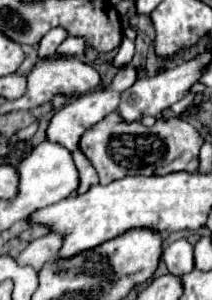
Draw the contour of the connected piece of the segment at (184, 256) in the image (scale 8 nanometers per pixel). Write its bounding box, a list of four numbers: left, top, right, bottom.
[161,240,193,276]

